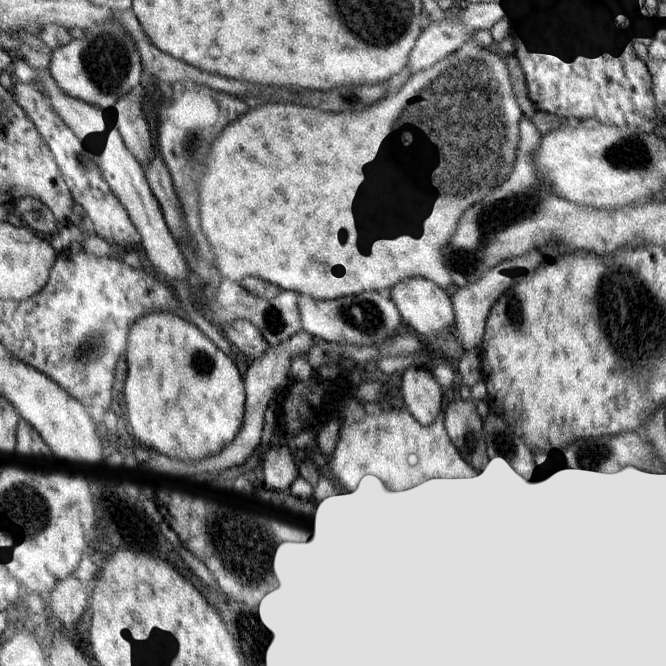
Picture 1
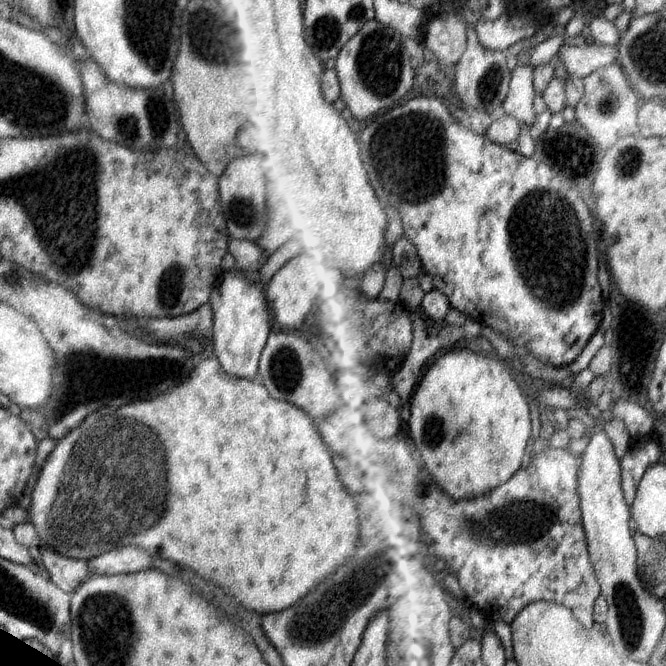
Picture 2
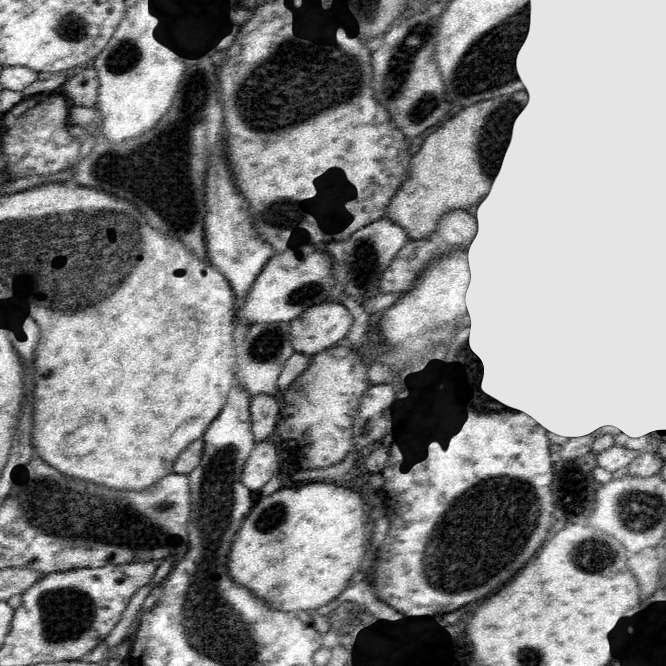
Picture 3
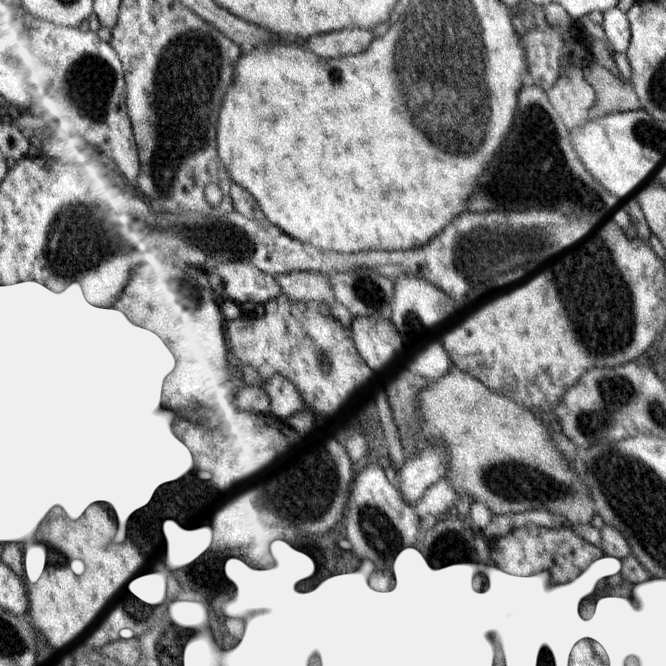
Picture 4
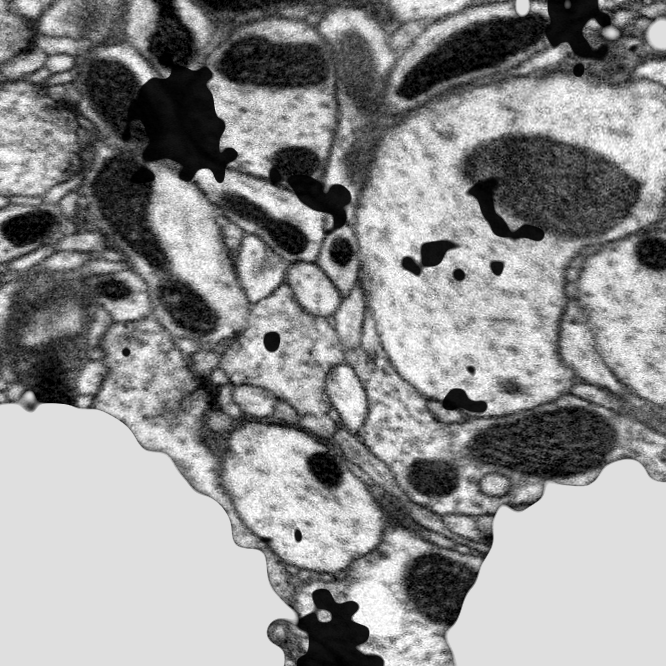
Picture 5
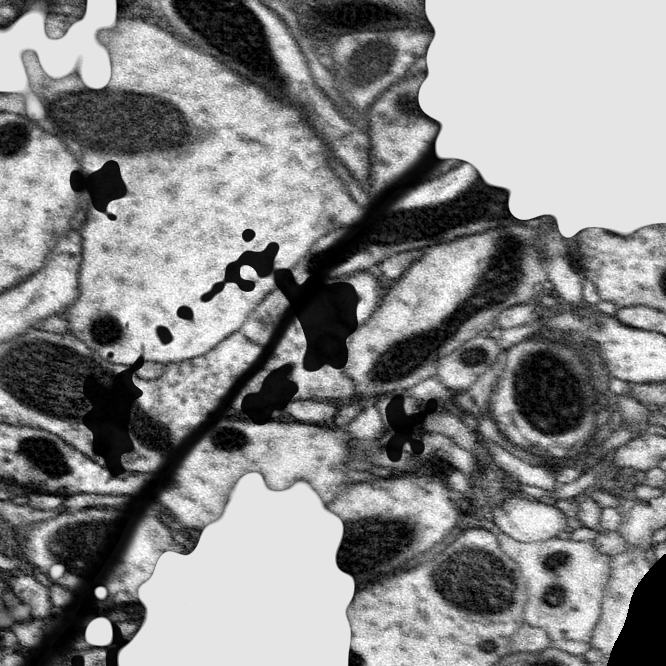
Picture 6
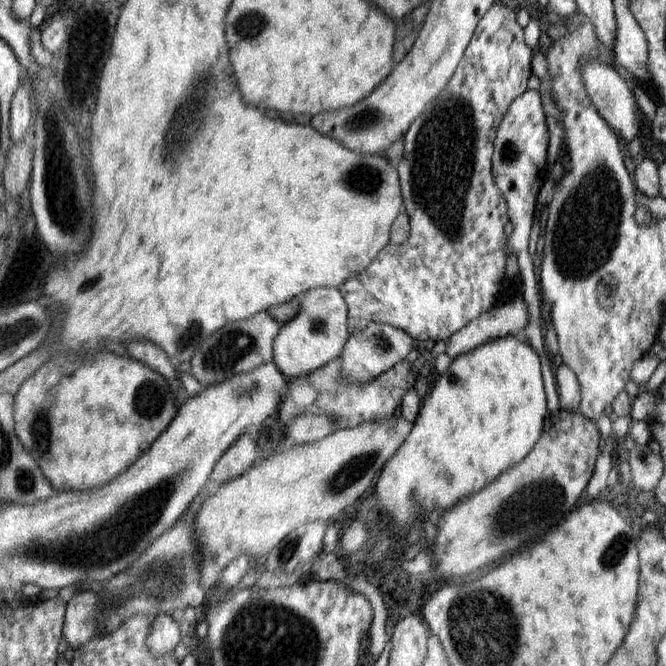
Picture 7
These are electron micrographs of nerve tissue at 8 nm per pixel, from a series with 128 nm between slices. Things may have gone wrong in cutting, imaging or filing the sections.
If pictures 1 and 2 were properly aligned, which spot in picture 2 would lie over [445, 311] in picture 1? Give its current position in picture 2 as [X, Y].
[225, 341]

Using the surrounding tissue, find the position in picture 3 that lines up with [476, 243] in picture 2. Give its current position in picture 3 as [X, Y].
[453, 468]

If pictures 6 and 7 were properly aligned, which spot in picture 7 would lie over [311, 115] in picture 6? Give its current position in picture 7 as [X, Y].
[113, 292]

